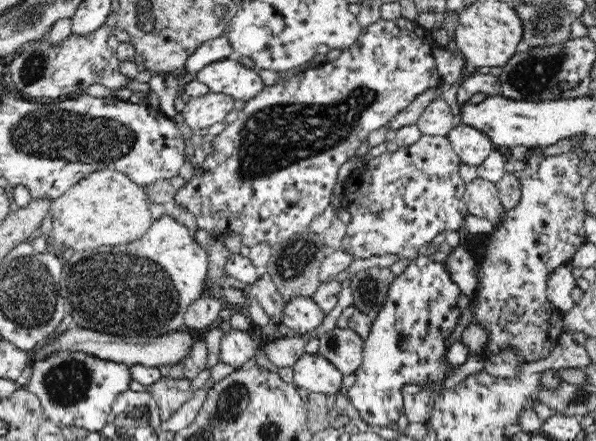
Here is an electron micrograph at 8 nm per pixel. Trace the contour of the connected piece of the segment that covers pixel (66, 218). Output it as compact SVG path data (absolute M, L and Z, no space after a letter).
M101 169L89 173L61 197L51 201L49 209L53 216L53 244L63 243L65 247L73 247L75 252L97 249L101 245L121 245L139 239L154 222L149 206L148 189L135 184L128 175L111 169Z

